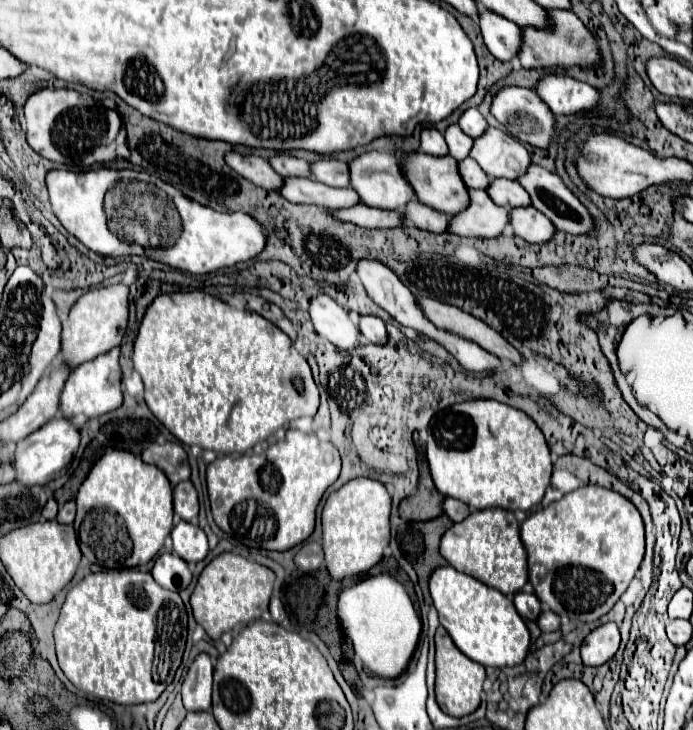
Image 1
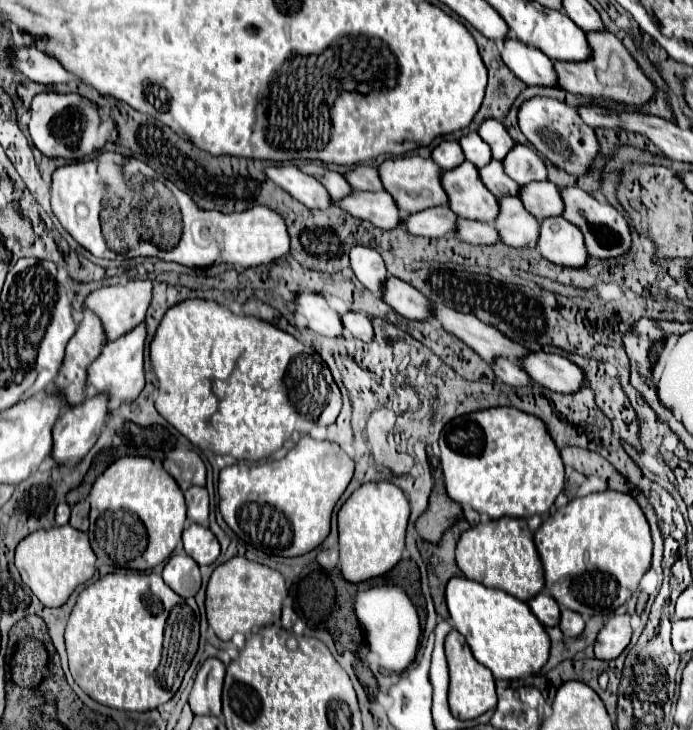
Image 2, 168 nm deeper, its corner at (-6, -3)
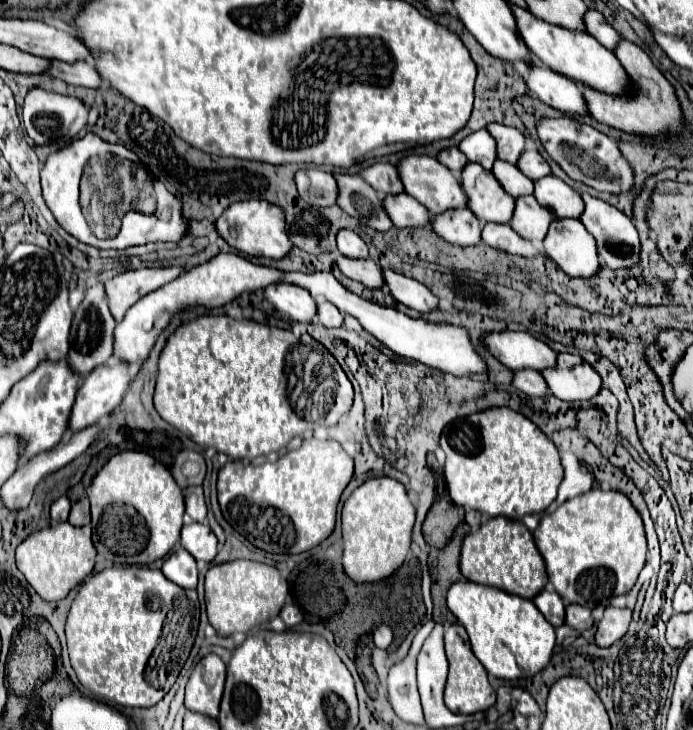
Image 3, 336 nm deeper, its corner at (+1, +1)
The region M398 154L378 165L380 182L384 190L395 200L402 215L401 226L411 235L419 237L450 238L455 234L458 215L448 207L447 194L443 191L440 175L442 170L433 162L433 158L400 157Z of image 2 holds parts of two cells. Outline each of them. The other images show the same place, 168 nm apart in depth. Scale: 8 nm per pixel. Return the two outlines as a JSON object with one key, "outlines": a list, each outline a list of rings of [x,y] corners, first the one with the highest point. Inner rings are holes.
{"outlines":[[[[398,154],[378,165],[380,182],[384,190],[395,200],[402,216],[418,213],[423,209],[435,206],[448,206],[447,194],[443,191],[440,175],[442,170],[433,162],[433,158],[422,158],[411,154],[412,157],[400,157]]],[[[435,206],[402,216],[401,226],[411,235],[437,240],[454,236],[456,223],[458,215],[448,206]]]]}

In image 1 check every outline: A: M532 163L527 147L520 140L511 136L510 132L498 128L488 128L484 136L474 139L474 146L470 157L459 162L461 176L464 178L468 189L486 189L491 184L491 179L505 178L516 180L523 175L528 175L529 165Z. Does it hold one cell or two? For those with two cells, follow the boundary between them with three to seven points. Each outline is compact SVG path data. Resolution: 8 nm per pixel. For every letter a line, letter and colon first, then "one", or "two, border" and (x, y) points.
A: two, border (470, 158), (476, 162), (490, 179)

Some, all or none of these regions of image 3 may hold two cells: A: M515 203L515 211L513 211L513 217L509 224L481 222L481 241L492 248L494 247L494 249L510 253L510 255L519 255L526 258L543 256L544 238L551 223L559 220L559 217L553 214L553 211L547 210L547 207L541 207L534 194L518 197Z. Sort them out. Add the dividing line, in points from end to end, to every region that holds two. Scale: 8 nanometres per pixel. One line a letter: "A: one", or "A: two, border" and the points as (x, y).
A: two, border (508, 224), (525, 238), (541, 249)

